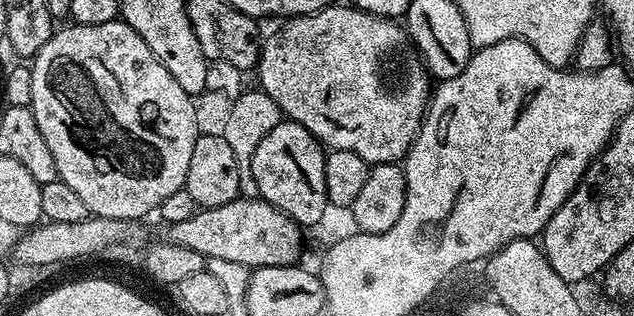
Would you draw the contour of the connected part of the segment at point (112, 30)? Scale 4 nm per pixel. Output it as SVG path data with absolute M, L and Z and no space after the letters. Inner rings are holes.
M119 19L100 23L99 25L67 24L67 29L59 28L53 32L38 53L35 53L30 65L32 75L32 99L29 107L36 115L36 127L40 127L40 135L44 135L44 143L52 151L52 159L56 159L58 180L68 183L72 191L80 194L80 199L90 208L91 214L108 219L124 219L137 221L146 219L150 212L154 213L170 195L175 195L186 184L188 163L192 160L192 147L196 147L196 139L200 136L198 129L198 113L194 110L195 98L184 91L176 79L169 74L168 68L152 53L144 39L126 23Z

